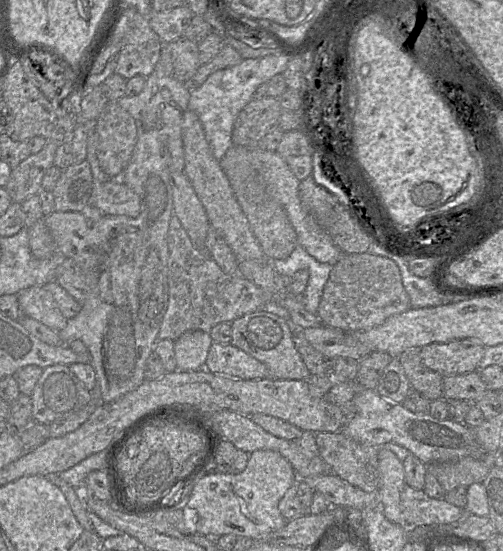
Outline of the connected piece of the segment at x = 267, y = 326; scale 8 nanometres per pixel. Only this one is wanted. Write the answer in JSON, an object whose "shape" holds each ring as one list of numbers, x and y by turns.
{"shape":[[259,310,235,319,231,322,231,327,231,344,265,364,269,370,269,377,267,378,279,380,309,380,311,378,310,372,294,344,290,317,289,320,285,320,273,313]]}

